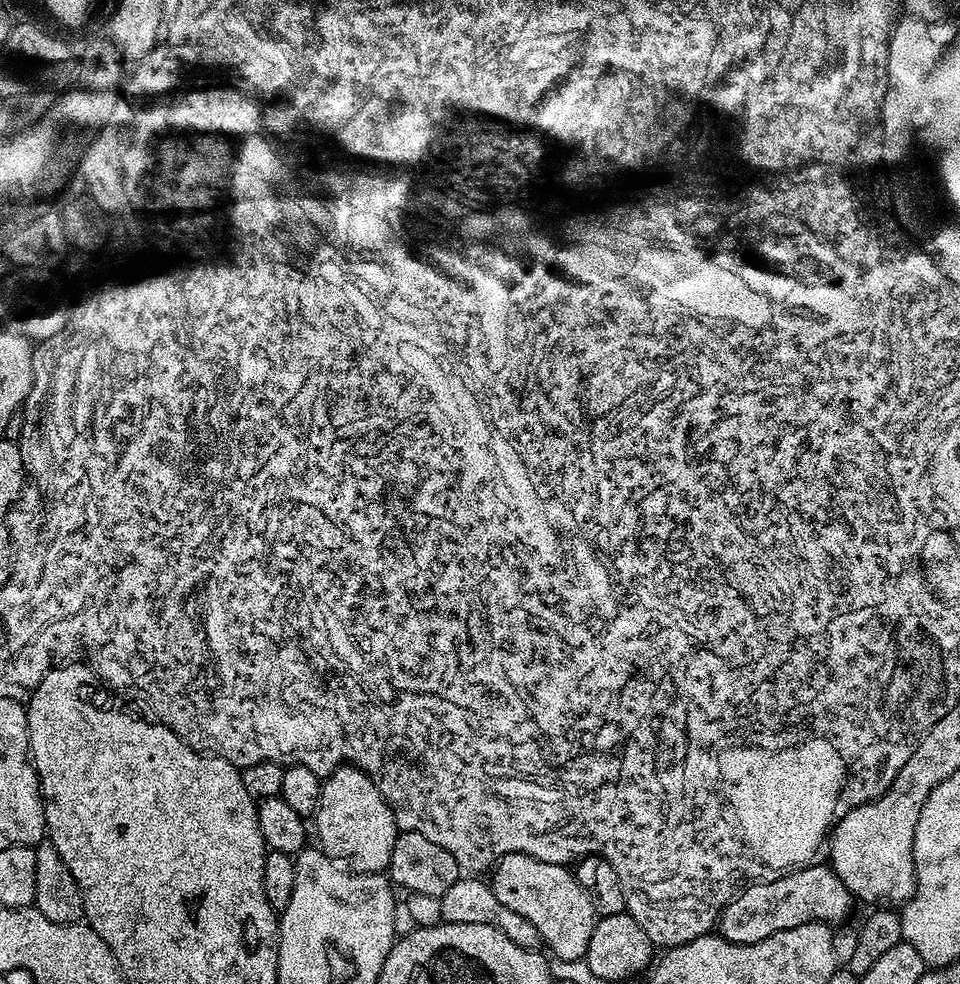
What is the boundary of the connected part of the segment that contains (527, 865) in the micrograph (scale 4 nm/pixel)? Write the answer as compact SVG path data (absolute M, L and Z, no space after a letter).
M506 854L491 869L490 883L494 894L498 894L498 899L502 901L502 906L522 914L522 918L528 922L534 922L543 947L555 959L584 958L590 946L590 934L594 934L598 913L571 867L542 862L526 854Z

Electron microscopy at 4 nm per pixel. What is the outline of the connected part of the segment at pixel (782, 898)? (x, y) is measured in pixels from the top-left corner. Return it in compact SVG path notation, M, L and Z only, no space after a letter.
M820 865L801 866L776 880L753 882L733 900L725 904L718 921L719 935L735 944L753 944L770 938L782 930L790 930L803 924L826 924L836 926L848 916L854 905L852 893L836 877L831 867Z

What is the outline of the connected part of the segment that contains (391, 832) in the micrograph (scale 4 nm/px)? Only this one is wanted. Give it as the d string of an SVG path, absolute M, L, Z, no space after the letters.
M355 766L336 768L332 775L323 781L323 786L324 789L320 795L320 805L316 807L314 813L316 832L320 835L319 847L333 860L347 865L353 873L383 873L390 862L390 856L394 854L394 844L398 835L396 819L392 813L392 805L387 800L384 800L372 777L368 776L361 768Z

